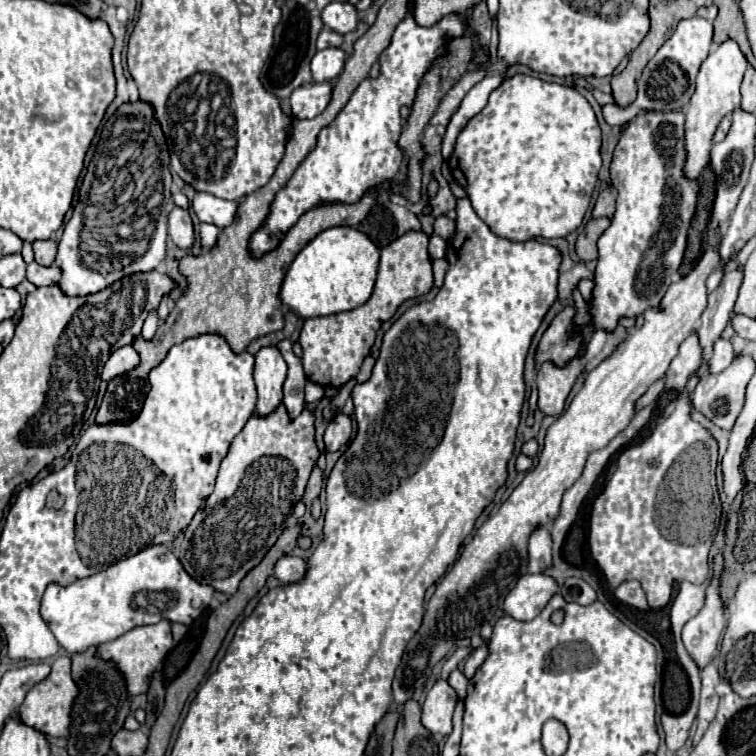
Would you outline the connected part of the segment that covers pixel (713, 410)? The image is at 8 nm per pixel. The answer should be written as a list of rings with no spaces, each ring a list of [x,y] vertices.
[[[737,357],[725,371],[715,373],[715,375],[707,375],[703,377],[695,391],[693,391],[693,407],[707,417],[713,425],[731,431],[731,427],[735,425],[735,419],[739,417],[739,411],[743,409],[743,401],[745,401],[745,387],[749,383],[749,379],[755,373],[755,363],[751,357]]]

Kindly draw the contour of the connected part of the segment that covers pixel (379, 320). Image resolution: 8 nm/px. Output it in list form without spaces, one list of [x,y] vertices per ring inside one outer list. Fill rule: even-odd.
[[[407,231],[405,235],[381,249],[377,283],[371,299],[365,305],[329,317],[313,317],[303,323],[299,343],[303,345],[303,369],[309,381],[323,387],[345,385],[359,373],[365,355],[375,343],[375,333],[385,321],[395,315],[397,307],[407,299],[415,299],[431,291],[431,257],[427,245],[427,233]]]

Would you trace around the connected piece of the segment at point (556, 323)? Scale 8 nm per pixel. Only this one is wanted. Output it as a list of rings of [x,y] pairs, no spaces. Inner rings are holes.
[[[567,305],[561,313],[557,313],[543,333],[537,351],[535,351],[535,367],[543,363],[555,363],[557,367],[567,365],[579,351],[583,349],[583,331],[575,327],[575,305]]]

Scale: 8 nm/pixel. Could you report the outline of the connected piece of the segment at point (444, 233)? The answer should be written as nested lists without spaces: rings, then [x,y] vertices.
[[[439,215],[439,217],[435,219],[433,235],[439,235],[441,239],[449,241],[449,239],[451,239],[451,235],[455,235],[455,221],[453,221],[453,219],[449,219],[449,217]]]

